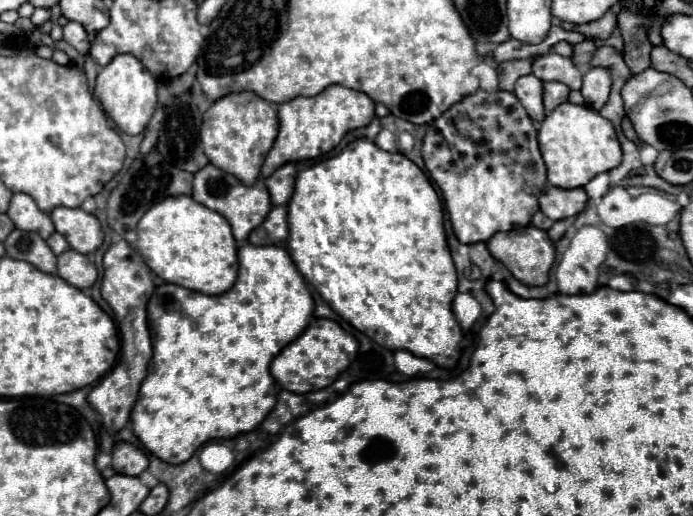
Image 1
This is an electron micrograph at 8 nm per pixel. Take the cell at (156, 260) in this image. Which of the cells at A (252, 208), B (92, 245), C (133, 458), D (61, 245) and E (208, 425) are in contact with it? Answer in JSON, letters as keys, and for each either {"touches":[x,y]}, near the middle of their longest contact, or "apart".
{"A":{"touches":[220,214]},"B":"apart","C":"apart","D":"apart","E":{"touches":[209,294]}}

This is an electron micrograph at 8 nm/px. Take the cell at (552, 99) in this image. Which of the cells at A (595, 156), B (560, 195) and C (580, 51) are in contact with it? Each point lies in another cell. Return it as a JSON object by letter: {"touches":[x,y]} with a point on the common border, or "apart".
{"A":{"touches":[556,107]},"B":"apart","C":"apart"}

